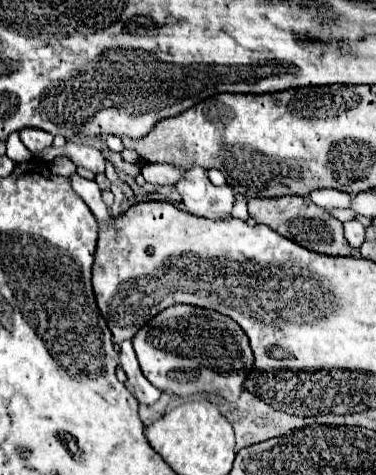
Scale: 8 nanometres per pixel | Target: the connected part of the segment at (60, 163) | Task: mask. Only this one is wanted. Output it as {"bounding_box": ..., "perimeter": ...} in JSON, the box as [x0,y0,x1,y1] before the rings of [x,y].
{"bounding_box":[51,156,75,176],"perimeter":[[[57,156],[51,162],[51,172],[59,174],[59,176],[71,176],[75,172],[75,164],[69,162],[69,158],[65,158],[65,156]]]}

